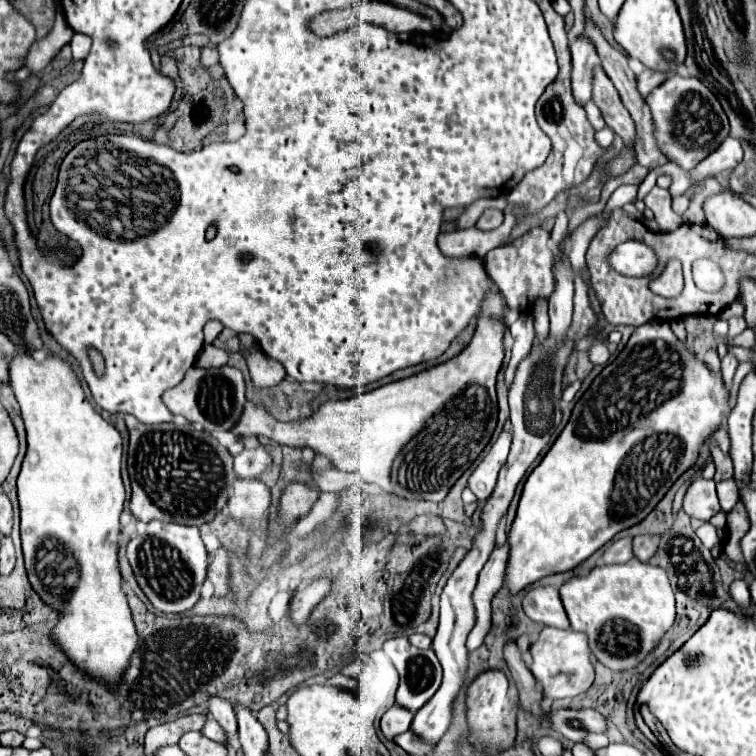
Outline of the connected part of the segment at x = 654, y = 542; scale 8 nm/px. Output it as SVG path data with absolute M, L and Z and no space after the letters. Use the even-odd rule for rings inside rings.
M638 535L634 537L634 555L640 561L650 561L650 557L654 557L654 553L658 551L658 543L658 535Z

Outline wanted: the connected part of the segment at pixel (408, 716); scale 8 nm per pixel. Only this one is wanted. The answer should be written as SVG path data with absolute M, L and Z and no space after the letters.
M394 705L382 717L382 733L384 733L384 737L394 741L396 735L406 733L410 729L412 719L414 719L414 715L408 709L400 709L398 705Z

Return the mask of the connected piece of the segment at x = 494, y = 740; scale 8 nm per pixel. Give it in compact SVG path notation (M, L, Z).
M504 671L482 673L466 691L468 695L468 725L472 735L488 749L488 745L500 745L508 749L516 737L516 705L508 699L508 677Z

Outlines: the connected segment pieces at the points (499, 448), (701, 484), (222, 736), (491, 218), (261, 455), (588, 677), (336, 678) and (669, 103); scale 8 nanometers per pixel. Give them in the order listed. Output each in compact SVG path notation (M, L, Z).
M502 433L498 437L498 441L492 445L490 453L482 459L482 463L474 469L474 473L470 475L468 479L468 487L470 491L480 499L480 501L486 501L496 485L496 477L498 477L498 471L500 467L504 465L506 457L508 457L508 449L510 449L510 441L512 441L512 435L510 433Z
M696 479L684 495L684 511L694 519L710 521L710 517L714 517L720 511L714 481Z
M212 717L206 721L206 725L204 725L202 733L204 733L208 739L212 739L212 741L228 743L228 735L226 735L226 731L224 731L224 729L218 725L218 721L214 721Z
M486 209L482 213L482 217L478 219L476 227L498 227L498 225L502 225L502 221L504 221L502 211L498 211L498 209Z
M262 447L244 449L240 455L234 457L234 471L242 479L260 477L260 473L264 473L270 463L272 463L272 459L268 457L268 453Z
M544 627L538 635L538 641L530 647L530 653L532 653L530 671L544 685L544 695L548 699L582 695L594 683L594 667L590 663L588 635L584 633L572 629L560 631L554 627Z
M336 673L336 675L332 675L328 683L330 683L330 685L336 685L336 687L340 687L340 689L356 691L356 681L354 681L352 677L348 677L348 675L342 675L342 673Z
M672 75L646 97L646 103L654 117L656 141L662 153L684 169L694 169L712 149L716 149L716 145L720 145L720 141L724 141L724 137L728 137L728 117L716 95L700 79Z

